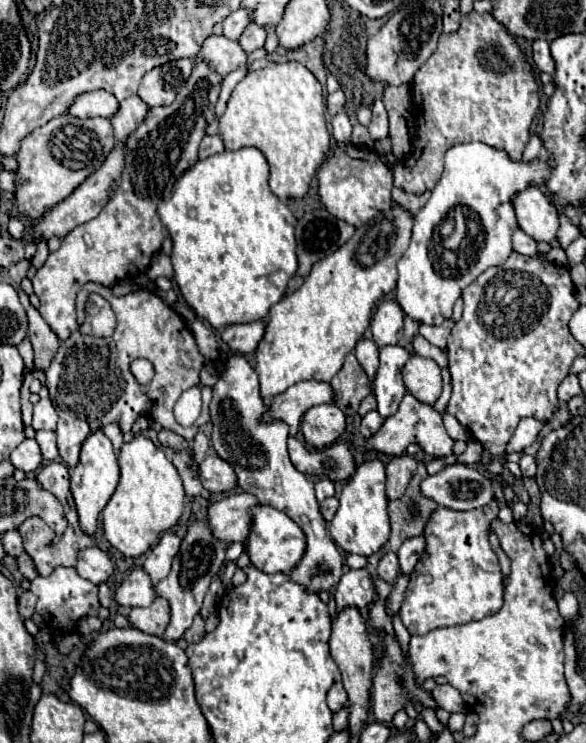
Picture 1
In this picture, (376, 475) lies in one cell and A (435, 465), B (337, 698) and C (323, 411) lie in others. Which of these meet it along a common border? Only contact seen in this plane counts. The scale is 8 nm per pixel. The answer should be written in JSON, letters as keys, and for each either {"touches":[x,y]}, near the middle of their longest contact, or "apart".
{"A":"apart","B":"apart","C":"apart"}

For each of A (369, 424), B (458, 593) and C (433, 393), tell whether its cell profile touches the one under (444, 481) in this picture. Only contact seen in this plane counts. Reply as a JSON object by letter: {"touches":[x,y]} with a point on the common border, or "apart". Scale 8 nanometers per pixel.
{"A":"apart","B":{"touches":[466,510]},"C":"apart"}

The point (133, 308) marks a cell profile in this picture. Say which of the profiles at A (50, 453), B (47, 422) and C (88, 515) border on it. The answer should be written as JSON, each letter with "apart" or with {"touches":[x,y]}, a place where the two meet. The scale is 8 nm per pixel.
{"A":{"touches":[57,445]},"B":{"touches":[56,412]},"C":{"touches":[82,446]}}

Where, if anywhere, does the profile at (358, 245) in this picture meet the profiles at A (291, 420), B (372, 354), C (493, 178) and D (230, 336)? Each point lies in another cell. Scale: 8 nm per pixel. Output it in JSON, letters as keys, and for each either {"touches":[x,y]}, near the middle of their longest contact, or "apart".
{"A":{"touches":[297,383]},"B":{"touches":[357,341]},"C":{"touches":[402,254]},"D":{"touches":[261,339]}}

